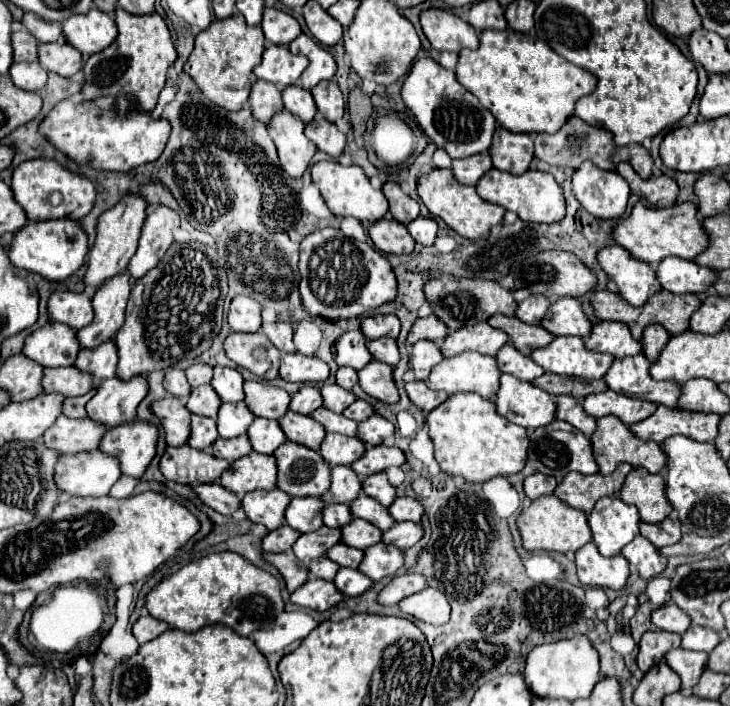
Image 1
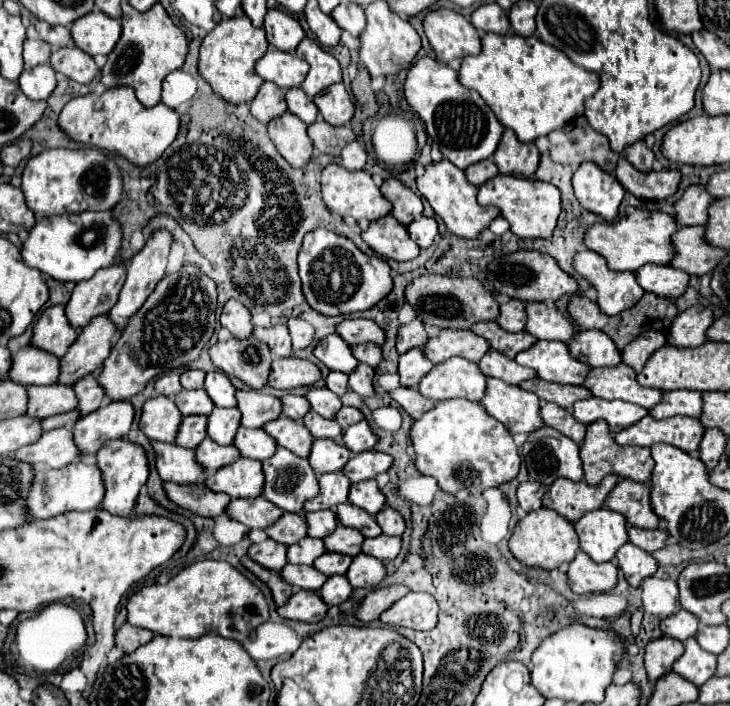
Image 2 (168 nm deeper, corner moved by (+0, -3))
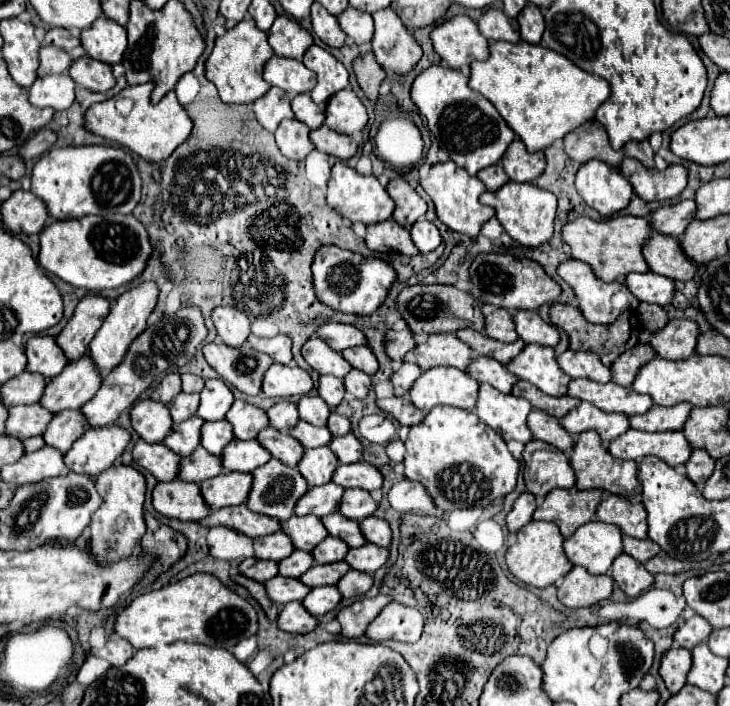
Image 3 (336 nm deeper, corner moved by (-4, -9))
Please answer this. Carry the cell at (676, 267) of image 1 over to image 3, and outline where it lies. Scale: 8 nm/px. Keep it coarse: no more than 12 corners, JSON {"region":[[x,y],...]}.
{"region":[[633,272],[625,286],[641,302],[667,306],[675,282],[653,272]]}

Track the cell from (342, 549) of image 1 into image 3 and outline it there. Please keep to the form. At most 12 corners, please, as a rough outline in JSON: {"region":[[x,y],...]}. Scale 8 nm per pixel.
{"region":[[345,560],[313,564],[299,580],[307,586],[337,584],[349,570]]}

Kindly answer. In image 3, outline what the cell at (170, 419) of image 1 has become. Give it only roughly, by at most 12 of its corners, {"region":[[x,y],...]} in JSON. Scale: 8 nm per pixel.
{"region":[[141,400],[131,410],[145,442],[163,442],[173,428],[169,406]]}

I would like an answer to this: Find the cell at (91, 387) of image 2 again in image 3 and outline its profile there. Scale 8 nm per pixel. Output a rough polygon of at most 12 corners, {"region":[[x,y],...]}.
{"region":[[79,410],[51,420],[45,444],[65,454],[85,432]]}

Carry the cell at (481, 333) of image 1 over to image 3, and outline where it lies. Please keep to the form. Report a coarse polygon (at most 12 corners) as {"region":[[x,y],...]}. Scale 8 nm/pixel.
{"region":[[433,334],[413,352],[421,370],[465,370],[473,352],[455,334]]}

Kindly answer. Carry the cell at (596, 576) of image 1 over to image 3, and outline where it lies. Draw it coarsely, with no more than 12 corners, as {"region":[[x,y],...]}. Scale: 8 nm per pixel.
{"region":[[573,566],[559,586],[569,608],[595,606],[613,578]]}

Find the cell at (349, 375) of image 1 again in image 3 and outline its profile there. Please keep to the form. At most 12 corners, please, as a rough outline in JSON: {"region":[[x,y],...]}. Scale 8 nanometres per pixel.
{"region":[[321,376],[319,396],[331,406],[339,406],[345,394],[343,380]]}

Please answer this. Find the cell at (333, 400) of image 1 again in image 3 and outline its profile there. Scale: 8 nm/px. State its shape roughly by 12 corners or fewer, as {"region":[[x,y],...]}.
{"region":[[301,396],[301,420],[325,426],[333,412],[321,396]]}

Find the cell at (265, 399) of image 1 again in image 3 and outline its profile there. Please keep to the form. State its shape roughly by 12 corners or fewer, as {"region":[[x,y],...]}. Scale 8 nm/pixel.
{"region":[[235,400],[227,412],[235,438],[251,440],[269,426],[265,410]]}

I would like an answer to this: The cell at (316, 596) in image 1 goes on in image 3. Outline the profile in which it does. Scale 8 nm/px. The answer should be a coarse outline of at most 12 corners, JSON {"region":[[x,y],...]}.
{"region":[[301,602],[279,612],[279,628],[293,634],[313,632],[319,620]]}

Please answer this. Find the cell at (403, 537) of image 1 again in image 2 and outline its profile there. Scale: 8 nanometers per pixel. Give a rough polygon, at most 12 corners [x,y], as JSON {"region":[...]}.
{"region":[[399,536],[367,538],[361,552],[391,562],[401,550]]}

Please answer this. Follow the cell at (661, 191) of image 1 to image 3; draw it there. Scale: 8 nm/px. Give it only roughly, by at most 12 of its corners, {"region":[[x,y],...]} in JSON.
{"region":[[625,158],[619,170],[645,202],[671,200],[687,186],[687,168],[665,172]]}

